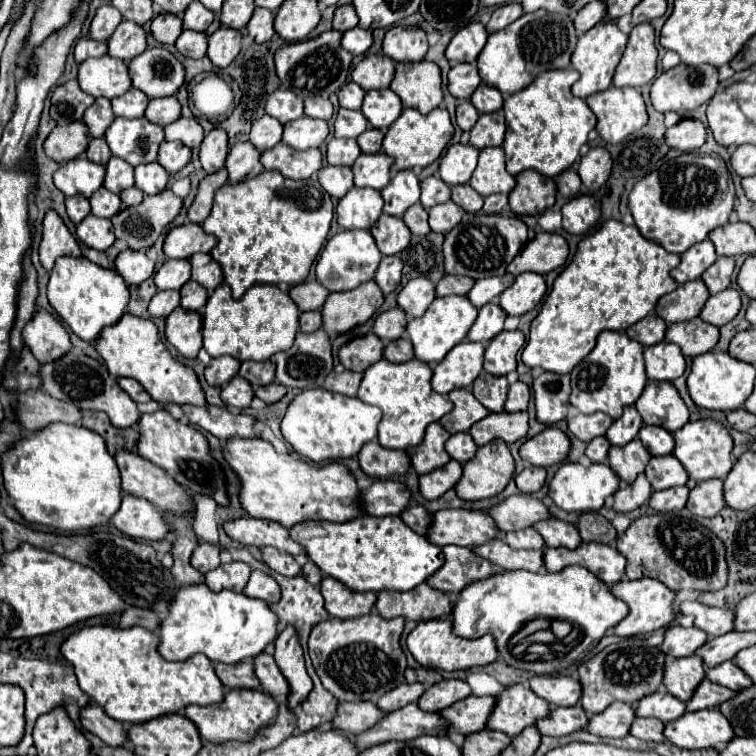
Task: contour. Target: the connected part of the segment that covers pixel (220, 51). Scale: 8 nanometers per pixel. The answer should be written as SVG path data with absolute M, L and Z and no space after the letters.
M220 27L214 35L208 37L210 61L220 69L228 67L228 63L232 63L232 59L236 59L238 51L240 51L240 39L242 39L240 31Z

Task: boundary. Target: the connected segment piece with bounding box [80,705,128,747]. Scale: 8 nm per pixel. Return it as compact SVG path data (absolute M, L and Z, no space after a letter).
M90 705L80 713L82 727L100 737L108 747L122 747L128 741L126 727L122 723L116 723L116 719L104 715L100 707Z

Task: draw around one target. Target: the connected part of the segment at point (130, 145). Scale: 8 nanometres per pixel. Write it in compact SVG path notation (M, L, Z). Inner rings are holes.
M116 117L106 129L104 139L114 157L124 159L132 167L156 161L160 143L164 141L164 129L150 123L146 117L124 119Z

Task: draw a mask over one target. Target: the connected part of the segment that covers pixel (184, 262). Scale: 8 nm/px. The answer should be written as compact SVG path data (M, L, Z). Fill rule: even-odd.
M168 259L154 275L154 283L156 283L158 291L179 291L186 281L190 281L190 263L188 263L188 259Z

